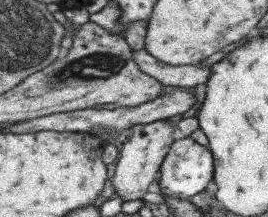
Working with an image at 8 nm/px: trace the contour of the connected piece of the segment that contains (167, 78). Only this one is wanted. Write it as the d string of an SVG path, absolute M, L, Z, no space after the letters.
M145 48L132 50L132 58L136 66L157 81L166 86L177 88L193 88L202 86L209 79L211 63L217 63L223 57L223 53L215 53L209 57L207 63L193 65L167 65L155 59Z

